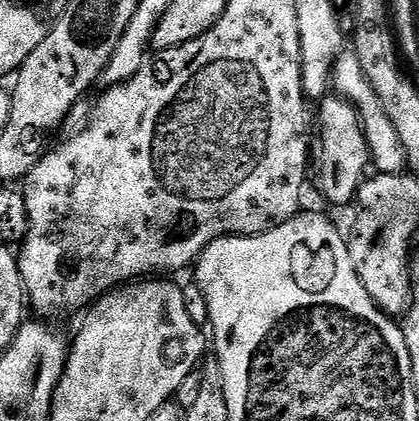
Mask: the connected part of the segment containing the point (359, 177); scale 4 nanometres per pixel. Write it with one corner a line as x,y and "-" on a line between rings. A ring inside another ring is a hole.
328,95
319,105
319,185
331,205
347,205
356,200
371,165
361,119
344,97

